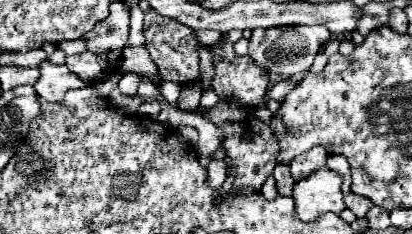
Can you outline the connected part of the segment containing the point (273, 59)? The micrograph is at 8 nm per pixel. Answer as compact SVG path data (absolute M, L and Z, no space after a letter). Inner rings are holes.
M278 26L278 28L256 28L250 36L248 56L260 68L266 68L274 76L290 78L298 72L306 72L322 46L332 38L330 30L320 26Z

